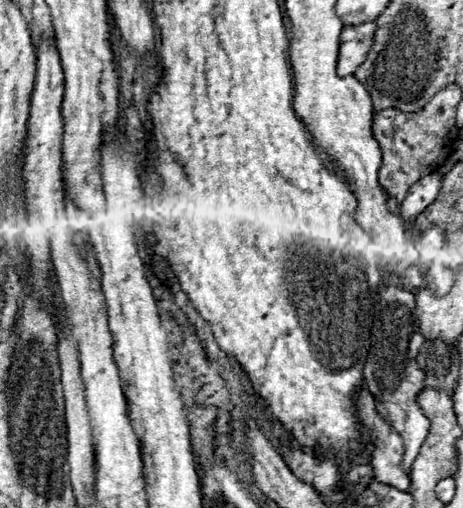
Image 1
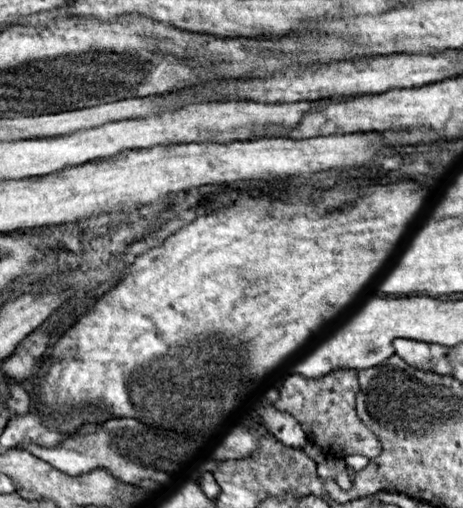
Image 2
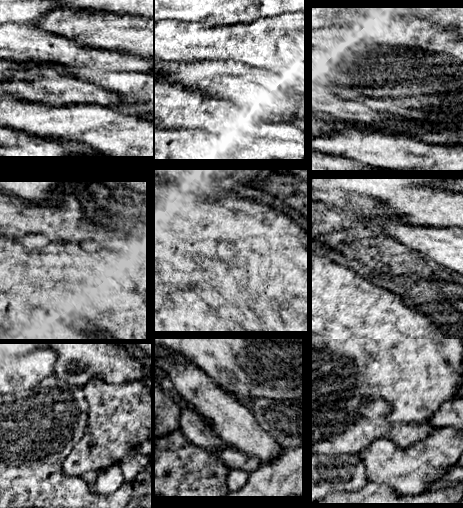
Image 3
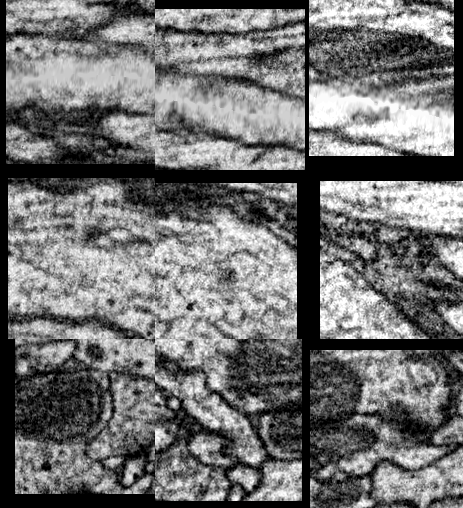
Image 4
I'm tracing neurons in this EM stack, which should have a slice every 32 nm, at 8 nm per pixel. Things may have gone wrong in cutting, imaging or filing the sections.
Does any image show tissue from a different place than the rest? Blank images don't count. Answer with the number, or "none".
none

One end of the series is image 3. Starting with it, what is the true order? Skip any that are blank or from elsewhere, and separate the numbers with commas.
3, 4, 2, 1

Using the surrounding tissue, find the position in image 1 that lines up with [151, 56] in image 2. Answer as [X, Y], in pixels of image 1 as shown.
[15, 332]

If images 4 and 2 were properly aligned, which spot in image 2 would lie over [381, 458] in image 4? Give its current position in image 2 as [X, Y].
[110, 464]

